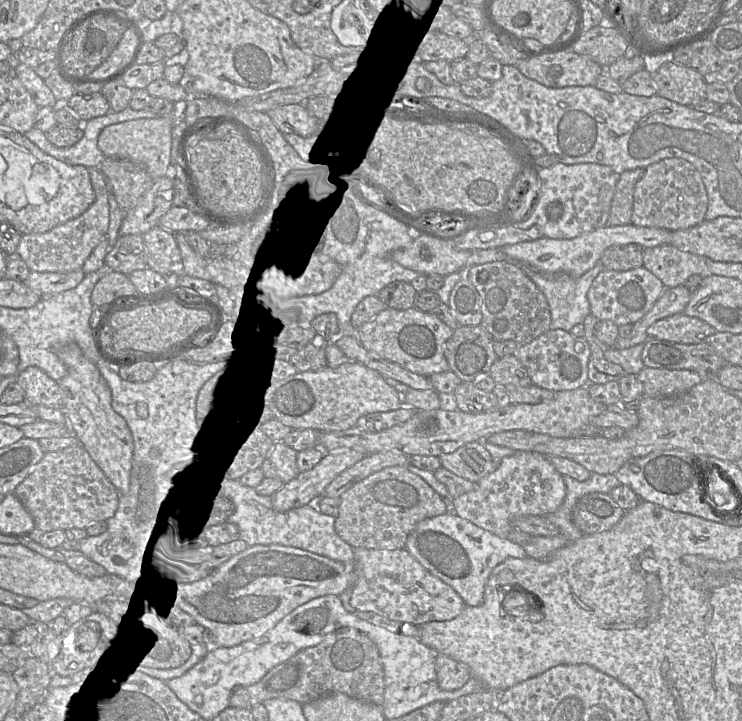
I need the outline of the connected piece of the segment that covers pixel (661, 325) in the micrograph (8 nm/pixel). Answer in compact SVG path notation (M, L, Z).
M684 313L660 319L647 329L649 338L667 340L683 344L707 342L717 330L705 321Z

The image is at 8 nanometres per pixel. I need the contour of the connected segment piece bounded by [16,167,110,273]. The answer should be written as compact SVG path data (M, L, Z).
M87 167L95 192L94 203L79 217L39 234L22 234L16 252L34 272L69 273L82 269L85 261L109 228L109 191L99 167Z

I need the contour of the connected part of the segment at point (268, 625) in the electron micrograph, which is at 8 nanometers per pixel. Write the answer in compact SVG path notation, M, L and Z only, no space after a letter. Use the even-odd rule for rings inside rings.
M255 545L210 569L203 579L192 582L166 580L166 599L186 610L197 623L208 629L213 636L212 647L233 647L255 640L271 630L287 614L298 606L320 596L339 596L354 584L354 563L339 562L304 549L272 545Z

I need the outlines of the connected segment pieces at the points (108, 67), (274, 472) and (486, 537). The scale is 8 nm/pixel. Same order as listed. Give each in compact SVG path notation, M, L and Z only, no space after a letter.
M126 29L111 55L87 76L89 80L102 83L119 74L131 62L136 42L137 39L134 32L131 29Z
M284 441L275 442L272 452L262 463L261 471L265 478L288 483L300 473L297 467L297 452Z
M453 511L420 521L406 540L408 552L432 575L451 586L466 606L483 603L486 582L492 570L507 558L524 559L523 548L484 530Z

